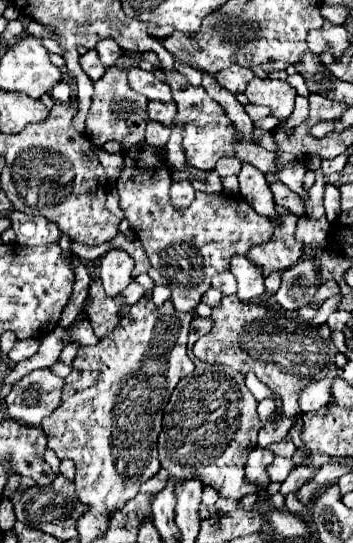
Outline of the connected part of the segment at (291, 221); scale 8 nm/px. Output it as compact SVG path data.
M280 214L276 220L272 220L276 228L272 240L248 250L248 260L252 260L252 264L256 264L264 276L270 272L284 272L300 260L302 242L294 238L298 218L300 216L296 214Z

